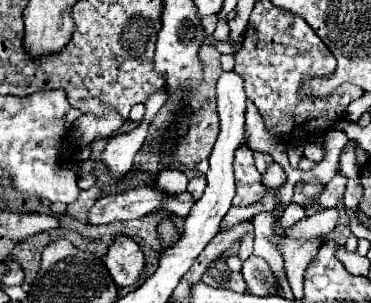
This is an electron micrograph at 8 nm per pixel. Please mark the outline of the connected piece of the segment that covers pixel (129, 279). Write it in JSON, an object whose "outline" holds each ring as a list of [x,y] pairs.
{"outline":[[[119,235],[105,255],[107,271],[117,287],[131,287],[143,269],[141,247],[127,235]]]}

